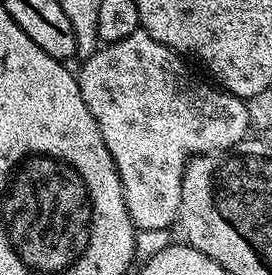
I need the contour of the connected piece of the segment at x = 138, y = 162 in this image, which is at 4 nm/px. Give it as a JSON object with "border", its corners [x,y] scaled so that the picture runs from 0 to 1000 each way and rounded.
{"border":[[[518,109],[419,160],[364,171],[298,229],[301,251],[279,262],[294,342],[309,356],[309,385],[338,400],[353,458],[368,458],[382,531],[397,531],[397,560],[412,560],[412,589],[426,589],[471,778],[496,833],[581,844],[658,796],[669,651],[688,596],[717,567],[871,542],[904,480],[923,476],[904,371],[783,302],[772,309],[724,291],[699,265],[702,236],[673,207]]]}

